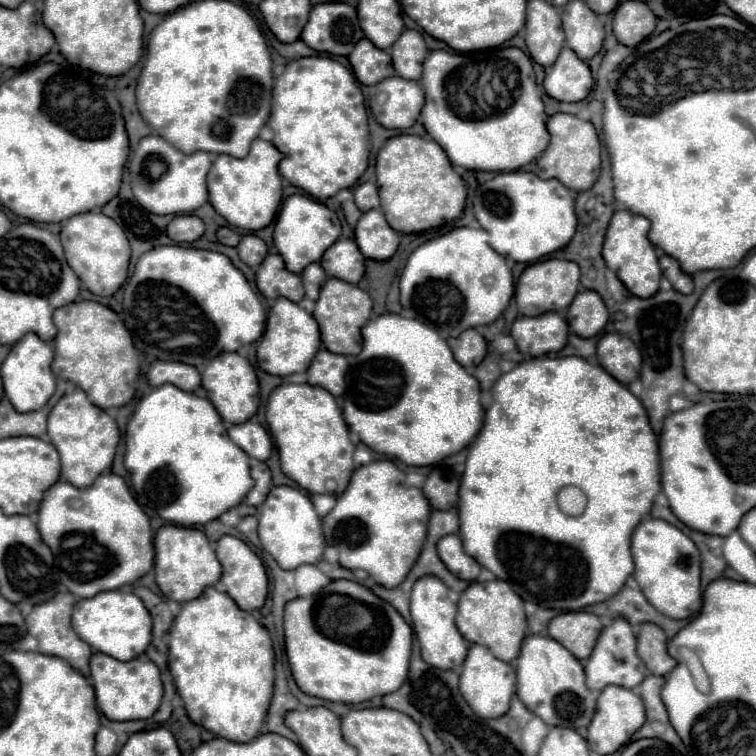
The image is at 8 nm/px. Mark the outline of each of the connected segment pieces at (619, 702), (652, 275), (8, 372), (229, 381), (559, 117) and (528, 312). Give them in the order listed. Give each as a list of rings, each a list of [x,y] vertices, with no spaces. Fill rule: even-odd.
[[[605,686],[597,698],[597,712],[587,728],[587,742],[597,754],[613,754],[621,746],[629,744],[631,736],[643,726],[643,722],[645,706],[633,690],[627,690],[623,686]]]
[[[617,210],[611,218],[605,244],[603,244],[603,258],[607,262],[607,268],[613,270],[617,278],[627,286],[627,290],[639,298],[653,296],[659,290],[659,280],[661,280],[657,252],[655,252],[655,246],[647,238],[649,226],[651,222],[645,216],[633,214],[629,210]]]
[[[29,332],[19,342],[11,346],[5,362],[1,364],[1,376],[5,386],[5,396],[11,398],[15,410],[37,410],[41,408],[55,392],[55,376],[51,372],[53,362],[53,348],[49,342],[41,340],[37,334]]]
[[[223,352],[215,356],[203,370],[201,386],[207,392],[207,398],[213,402],[221,418],[229,424],[247,422],[259,408],[259,384],[255,368],[249,364],[247,358],[239,356],[237,352]]]
[[[553,114],[547,122],[547,130],[551,134],[551,142],[547,150],[537,160],[541,178],[559,178],[567,188],[583,192],[589,190],[599,178],[601,168],[601,144],[595,132],[595,126],[587,120],[581,120],[573,114]]]
[[[549,258],[549,260],[529,264],[523,270],[523,274],[517,280],[515,300],[523,316],[539,316],[547,310],[555,310],[555,312],[565,310],[573,302],[577,292],[579,292],[579,266],[569,260]]]

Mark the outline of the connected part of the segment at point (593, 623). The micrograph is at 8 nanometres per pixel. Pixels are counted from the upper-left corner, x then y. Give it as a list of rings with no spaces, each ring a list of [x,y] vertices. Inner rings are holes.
[[[563,612],[549,622],[549,636],[565,646],[575,658],[587,660],[595,648],[595,638],[603,628],[601,620],[589,612]]]

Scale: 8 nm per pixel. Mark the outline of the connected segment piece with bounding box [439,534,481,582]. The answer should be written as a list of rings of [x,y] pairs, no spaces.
[[[449,534],[439,540],[439,556],[443,558],[443,562],[451,570],[451,574],[455,574],[457,578],[463,578],[467,582],[477,580],[481,566],[475,562],[475,558],[465,554],[461,538],[457,534]]]

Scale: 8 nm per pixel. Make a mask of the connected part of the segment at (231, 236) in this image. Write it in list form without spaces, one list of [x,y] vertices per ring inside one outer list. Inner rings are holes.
[[[219,228],[217,230],[217,240],[221,244],[227,244],[227,246],[237,246],[239,240],[241,240],[241,234],[233,228]]]

